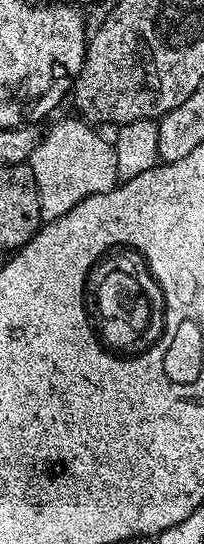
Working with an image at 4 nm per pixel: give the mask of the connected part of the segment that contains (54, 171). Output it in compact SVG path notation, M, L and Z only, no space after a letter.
M72 129L61 138L54 133L48 136L45 134L28 162L38 183L43 222L58 220L64 213L70 212L80 200L96 193L110 192L120 177L113 142L92 135L84 136L82 132Z

